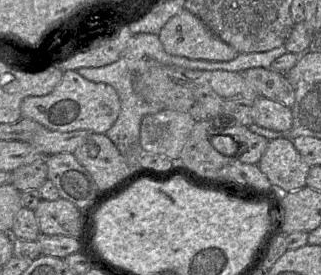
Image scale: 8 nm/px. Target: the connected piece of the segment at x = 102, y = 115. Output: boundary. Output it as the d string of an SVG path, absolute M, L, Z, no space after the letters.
M75 70L64 72L61 82L51 93L25 97L20 104L22 118L37 121L50 130L87 130L98 134L105 134L113 126L120 109L118 93L111 85L89 81Z

